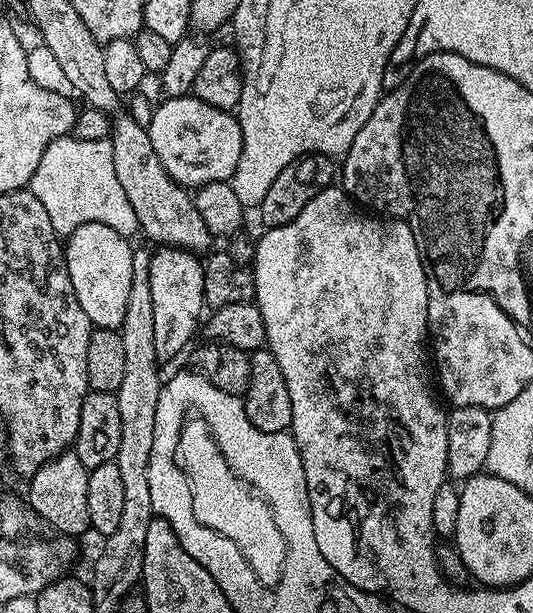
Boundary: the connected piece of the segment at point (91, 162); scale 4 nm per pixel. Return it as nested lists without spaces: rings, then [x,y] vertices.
[[[74,137],[55,139],[41,157],[41,165],[33,173],[29,190],[45,205],[49,221],[60,237],[72,235],[86,223],[104,223],[109,229],[122,231],[131,237],[139,231],[137,213],[129,205],[129,197],[117,181],[113,170],[113,149],[110,138],[101,141],[85,141]]]

